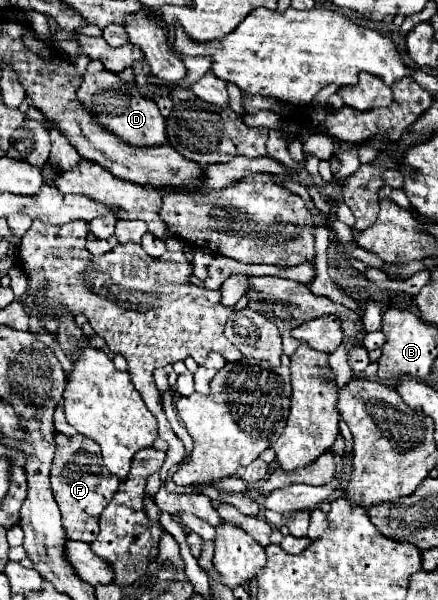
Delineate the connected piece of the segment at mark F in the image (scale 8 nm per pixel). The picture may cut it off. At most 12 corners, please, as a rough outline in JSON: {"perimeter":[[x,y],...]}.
{"perimeter":[[55,435],[51,487],[71,541],[91,543],[121,481],[85,435]]}

